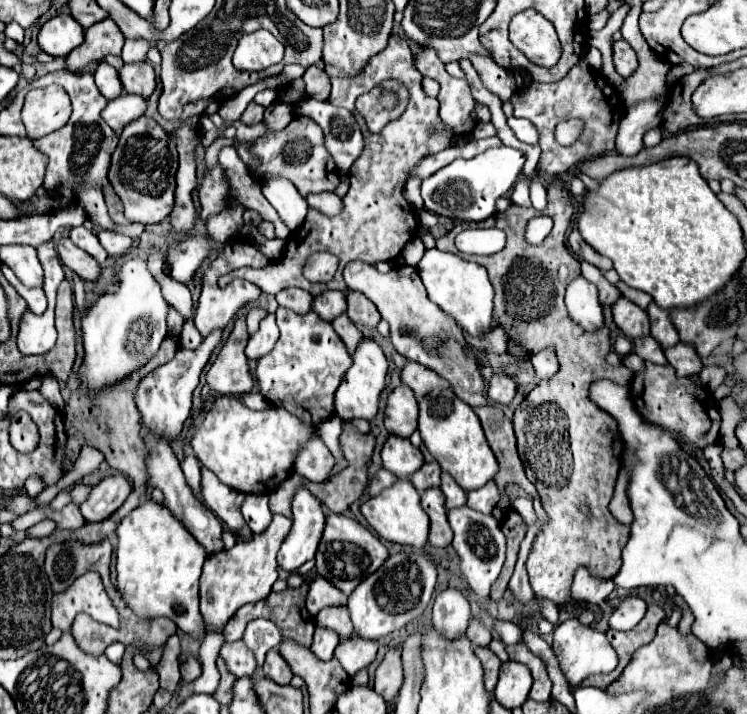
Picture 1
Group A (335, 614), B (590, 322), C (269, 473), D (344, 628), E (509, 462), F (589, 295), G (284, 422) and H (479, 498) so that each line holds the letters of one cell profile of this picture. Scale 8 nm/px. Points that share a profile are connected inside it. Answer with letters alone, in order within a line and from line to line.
A D
B F
C G
E
H

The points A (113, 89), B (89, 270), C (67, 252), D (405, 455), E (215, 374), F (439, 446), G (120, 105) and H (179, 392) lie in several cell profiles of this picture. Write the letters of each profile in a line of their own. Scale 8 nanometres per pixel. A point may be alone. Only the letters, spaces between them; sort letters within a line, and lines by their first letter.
A
B C
D
E
F
G
H

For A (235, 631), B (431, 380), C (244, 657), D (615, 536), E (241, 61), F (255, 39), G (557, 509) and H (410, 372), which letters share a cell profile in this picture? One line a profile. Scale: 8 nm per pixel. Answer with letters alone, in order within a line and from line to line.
A
B H
C
D G
E F

